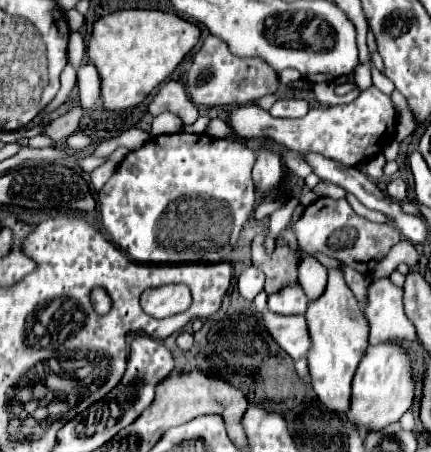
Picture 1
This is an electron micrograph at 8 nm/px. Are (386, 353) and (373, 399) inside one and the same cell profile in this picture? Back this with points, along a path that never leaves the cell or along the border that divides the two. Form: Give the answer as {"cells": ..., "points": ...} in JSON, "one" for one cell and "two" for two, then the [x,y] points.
{"cells":"one","points":[[382,366],[380,385]]}

